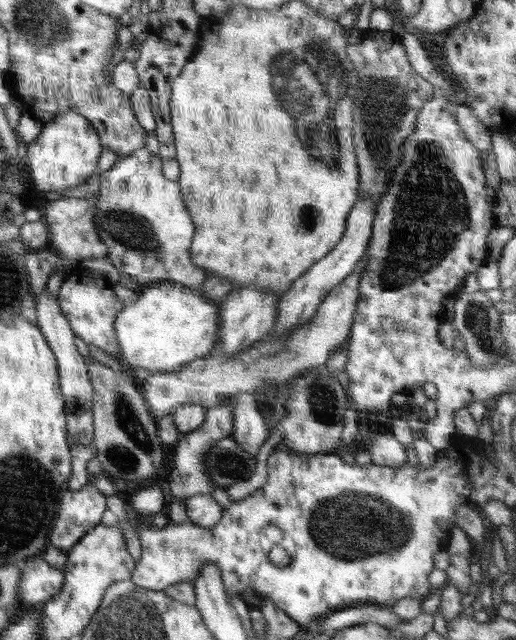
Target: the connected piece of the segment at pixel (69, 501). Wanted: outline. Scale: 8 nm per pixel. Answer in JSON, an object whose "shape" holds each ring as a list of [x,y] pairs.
{"shape":[[[88,482],[80,490],[65,488],[59,515],[49,535],[50,543],[68,553],[81,537],[100,524],[106,509],[107,496],[98,485]]]}

